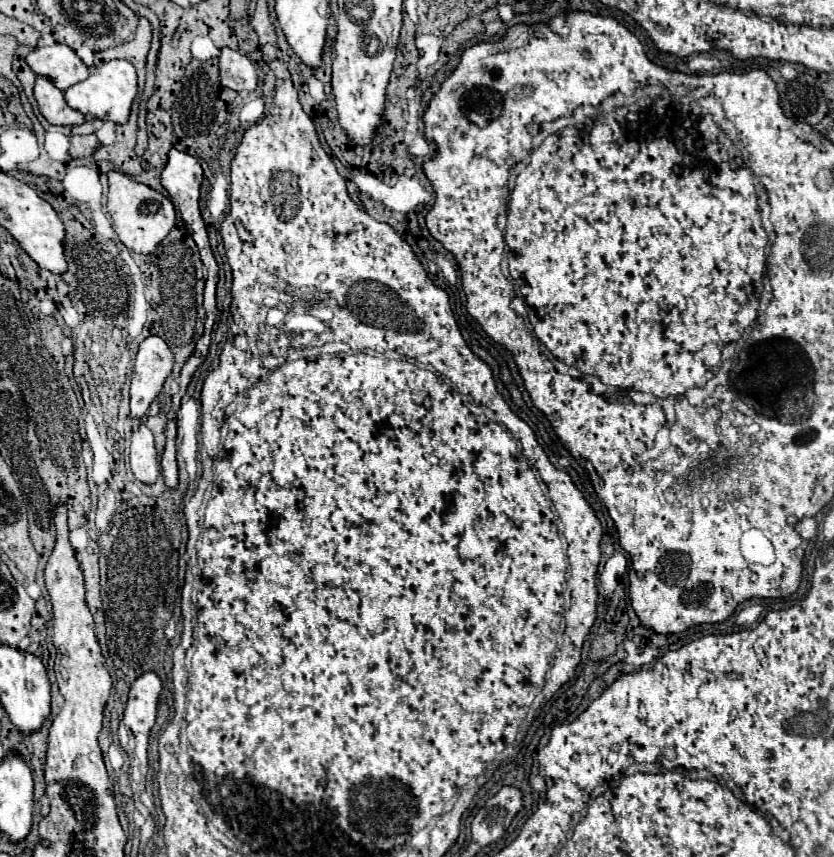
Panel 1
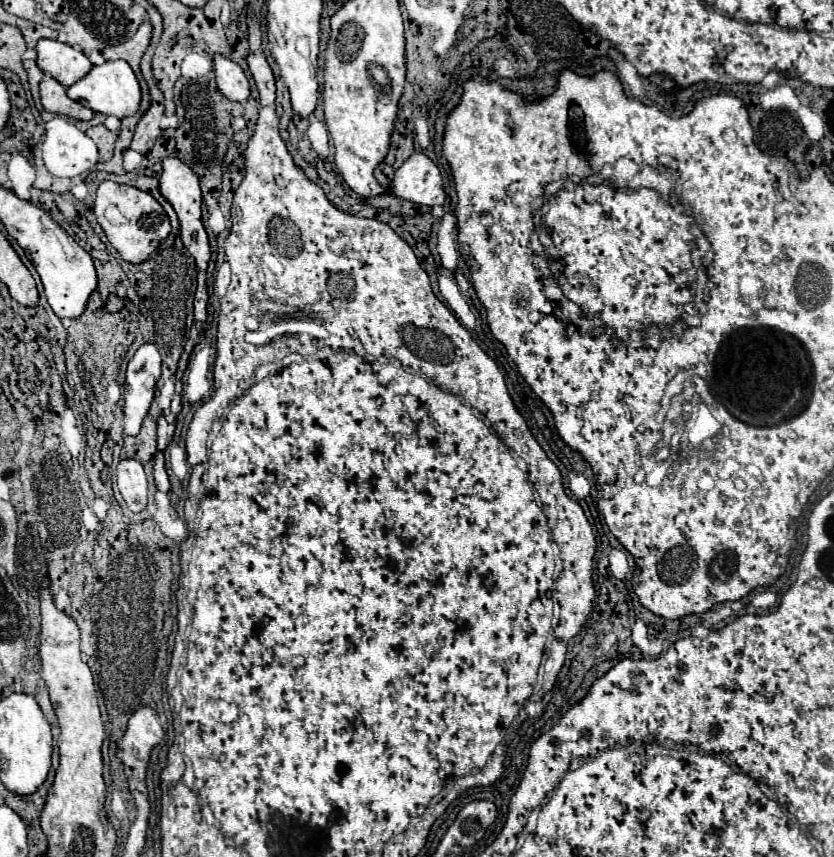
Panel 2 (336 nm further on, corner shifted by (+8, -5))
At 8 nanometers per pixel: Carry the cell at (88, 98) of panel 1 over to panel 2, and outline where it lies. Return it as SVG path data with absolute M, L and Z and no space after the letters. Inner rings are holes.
M105 61L99 67L93 67L83 79L79 79L75 85L67 89L67 95L73 101L79 101L81 105L89 107L95 113L103 115L115 115L119 119L135 115L141 103L141 87L133 73L133 69L127 65L127 61Z

